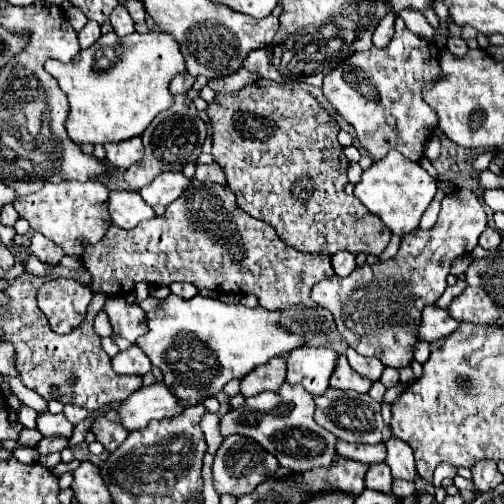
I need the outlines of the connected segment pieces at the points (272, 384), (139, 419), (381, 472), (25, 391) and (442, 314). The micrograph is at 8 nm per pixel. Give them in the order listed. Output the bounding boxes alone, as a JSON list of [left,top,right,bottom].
[[241,358,285,398],[113,384,183,432],[365,462,393,494],[1,374,47,412],[421,306,461,342]]

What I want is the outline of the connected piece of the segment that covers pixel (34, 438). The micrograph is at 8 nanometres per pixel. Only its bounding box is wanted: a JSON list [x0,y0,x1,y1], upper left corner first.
[17,428,43,448]

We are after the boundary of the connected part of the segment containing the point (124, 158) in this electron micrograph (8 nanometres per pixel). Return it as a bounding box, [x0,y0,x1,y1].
[105,136,143,168]

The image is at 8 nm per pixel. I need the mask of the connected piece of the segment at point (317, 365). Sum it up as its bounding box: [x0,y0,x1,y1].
[287,348,337,396]

